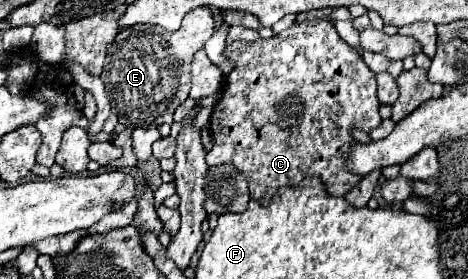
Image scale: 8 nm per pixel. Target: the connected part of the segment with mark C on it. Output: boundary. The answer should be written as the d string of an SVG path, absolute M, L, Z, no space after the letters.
M314 18L314 20L308 20L304 24L290 26L282 34L276 34L276 36L272 36L268 40L258 38L254 42L232 42L232 44L226 46L224 58L228 62L236 64L236 66L228 74L224 74L222 98L216 102L214 112L210 116L210 132L212 132L212 138L214 138L214 146L206 154L206 164L208 166L230 164L244 180L248 180L250 198L258 200L260 204L264 204L266 200L270 200L270 196L274 196L274 192L278 192L280 188L284 188L284 186L298 186L308 176L318 176L322 180L324 188L326 188L326 194L330 194L330 196L344 196L356 184L356 180L360 180L360 176L348 174L348 170L346 170L346 158L348 158L348 152L350 152L350 144L356 140L350 135L350 126L368 132L368 130L374 130L376 126L380 126L380 122L382 122L382 118L378 114L380 102L376 98L376 76L364 64L364 60L360 58L360 52L356 48L350 48L346 42L342 42L340 36L336 34L336 28L330 22Z

